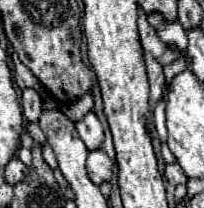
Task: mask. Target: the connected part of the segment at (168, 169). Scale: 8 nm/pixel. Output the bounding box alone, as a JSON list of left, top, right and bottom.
[165,163,187,185]

